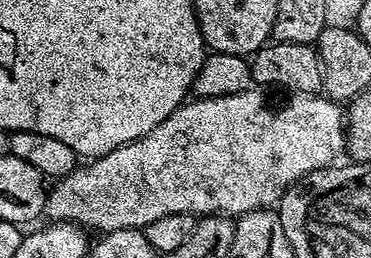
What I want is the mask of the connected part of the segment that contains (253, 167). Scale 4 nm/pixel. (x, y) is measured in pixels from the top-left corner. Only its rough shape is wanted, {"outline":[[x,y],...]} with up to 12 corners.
{"outline":[[320,93],[181,103],[44,215],[96,233],[239,217],[335,164]]}

